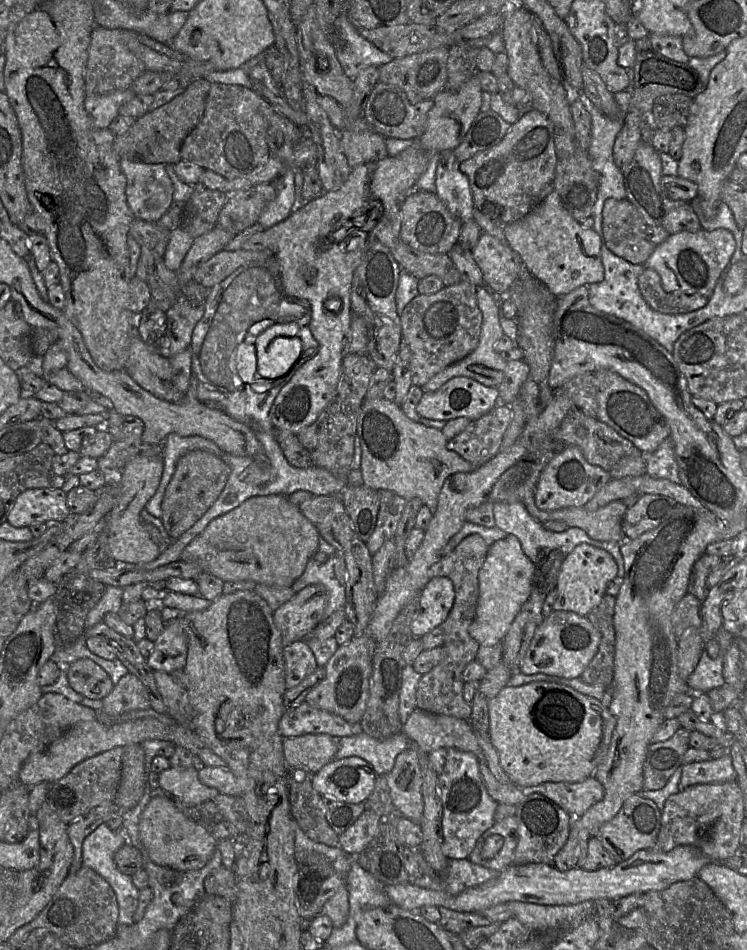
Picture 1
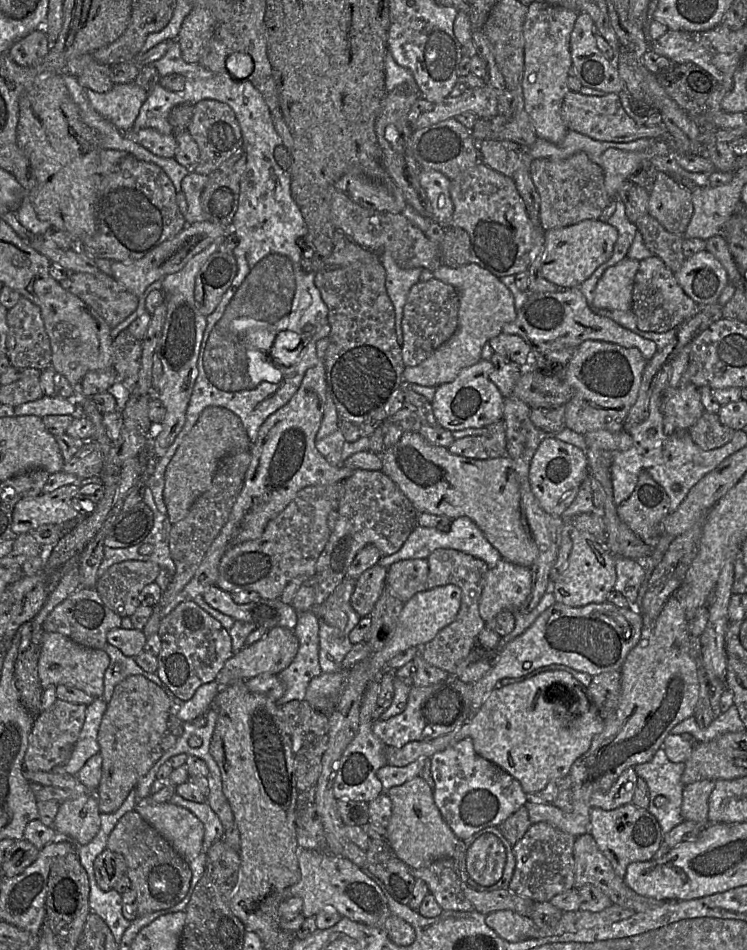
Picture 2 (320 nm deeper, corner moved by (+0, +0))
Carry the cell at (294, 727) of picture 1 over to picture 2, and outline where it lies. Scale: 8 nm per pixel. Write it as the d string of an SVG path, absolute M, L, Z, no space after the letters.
M449 675L445 680L426 687L411 686L405 710L387 720L375 720L372 732L388 747L401 748L412 741L431 741L458 730L469 721L473 684Z

